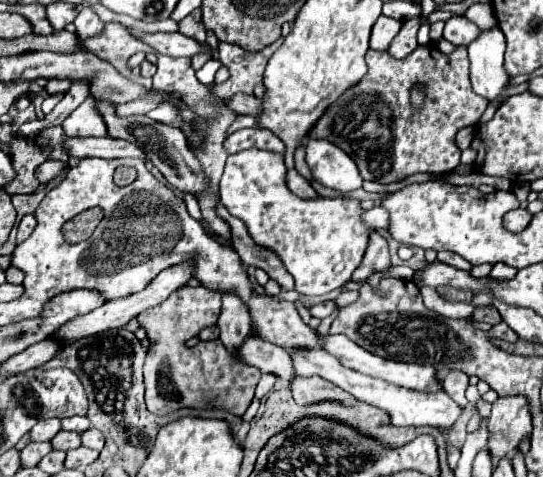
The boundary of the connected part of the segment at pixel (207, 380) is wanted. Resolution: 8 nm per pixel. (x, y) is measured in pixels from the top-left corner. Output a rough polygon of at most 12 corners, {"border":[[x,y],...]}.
{"border":[[182,287],[138,315],[146,405],[244,415],[262,373],[220,341],[220,293]]}

